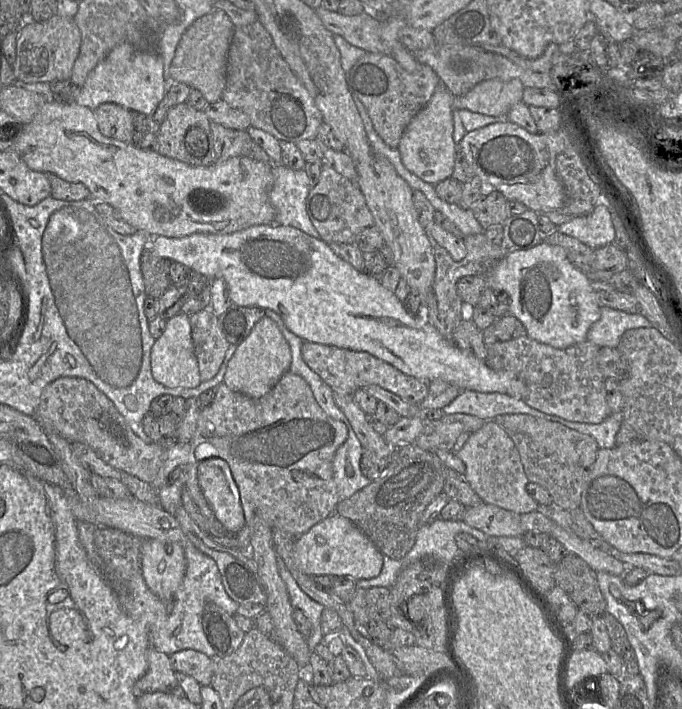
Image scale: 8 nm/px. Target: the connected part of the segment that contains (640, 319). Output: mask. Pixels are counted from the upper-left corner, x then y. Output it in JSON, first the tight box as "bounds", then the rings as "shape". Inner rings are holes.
{"bounds":[586,306,652,348],"shape":[[[607,306],[600,307],[600,312],[600,319],[592,324],[586,338],[599,347],[617,348],[627,330],[652,327],[641,313],[630,314]]]}

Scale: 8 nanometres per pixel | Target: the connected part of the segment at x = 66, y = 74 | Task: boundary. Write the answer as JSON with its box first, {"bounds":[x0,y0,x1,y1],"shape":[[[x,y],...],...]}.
{"bounds":[13,14,81,84],"shape":[[[55,14],[44,22],[27,19],[18,31],[16,58],[13,64],[16,80],[27,84],[70,80],[80,44],[81,34],[74,18]]]}

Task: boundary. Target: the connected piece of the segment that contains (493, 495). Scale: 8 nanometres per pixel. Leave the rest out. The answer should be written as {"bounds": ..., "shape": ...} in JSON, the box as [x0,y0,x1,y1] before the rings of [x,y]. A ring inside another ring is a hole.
{"bounds":[456,420,539,515],"shape":[[[487,420],[479,430],[470,433],[468,440],[456,455],[465,465],[464,479],[483,503],[493,504],[520,515],[538,510],[539,504],[526,490],[529,480],[524,472],[519,452],[495,420]]]}

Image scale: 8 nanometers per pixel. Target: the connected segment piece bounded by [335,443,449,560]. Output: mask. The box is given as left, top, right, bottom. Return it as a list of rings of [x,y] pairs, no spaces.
[[[413,443],[394,446],[381,475],[340,501],[335,513],[352,521],[381,553],[395,560],[402,559],[415,543],[425,508],[443,491],[448,469],[435,453]]]

